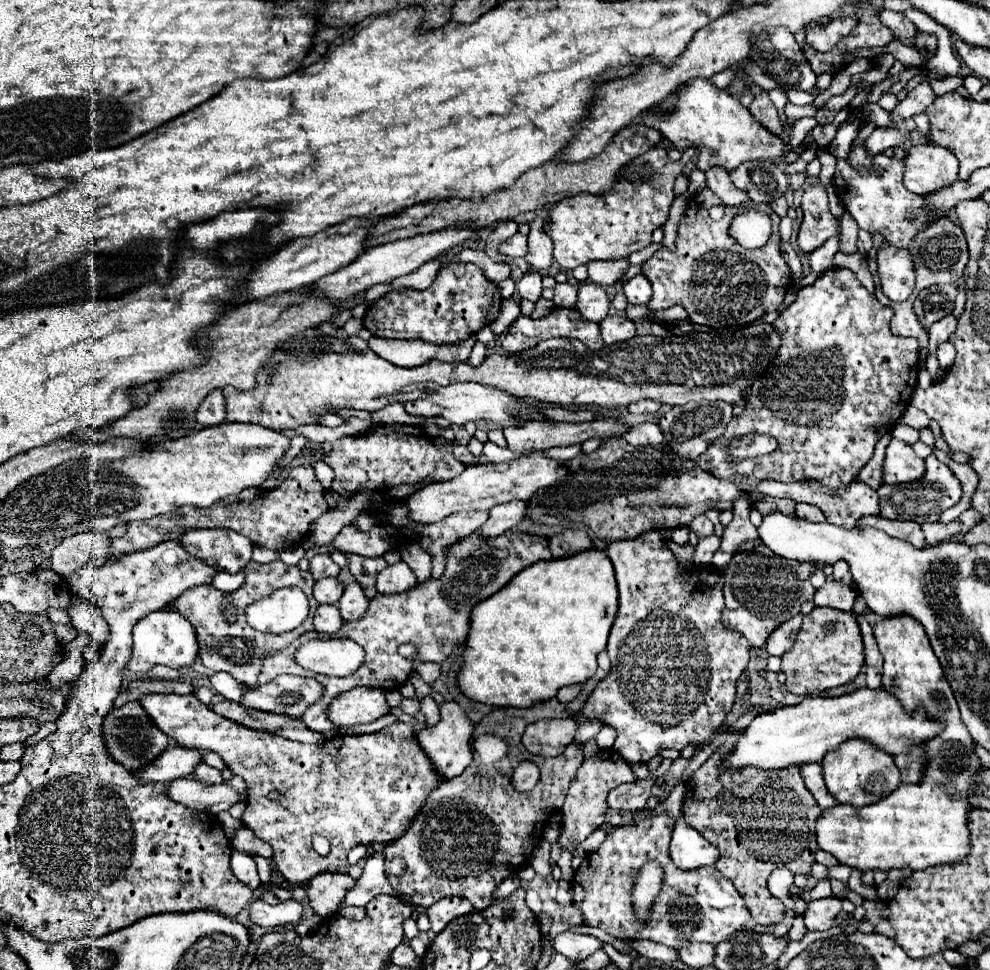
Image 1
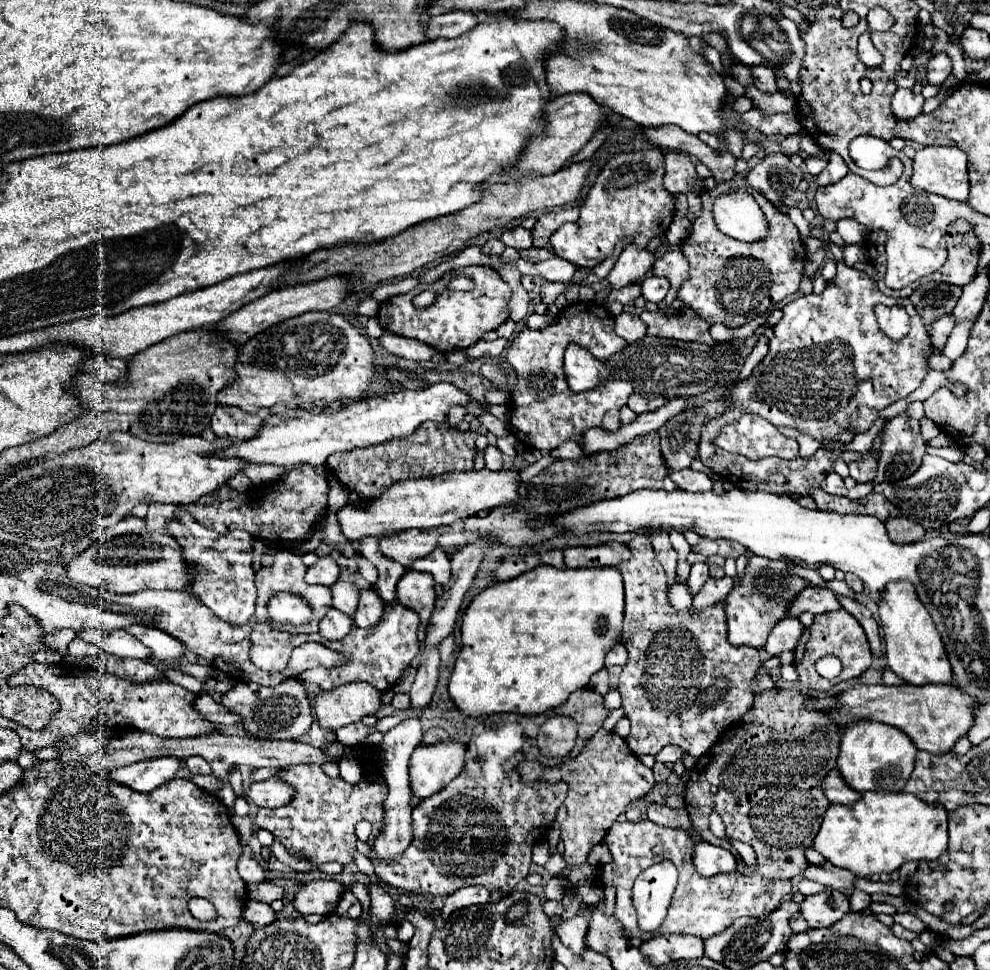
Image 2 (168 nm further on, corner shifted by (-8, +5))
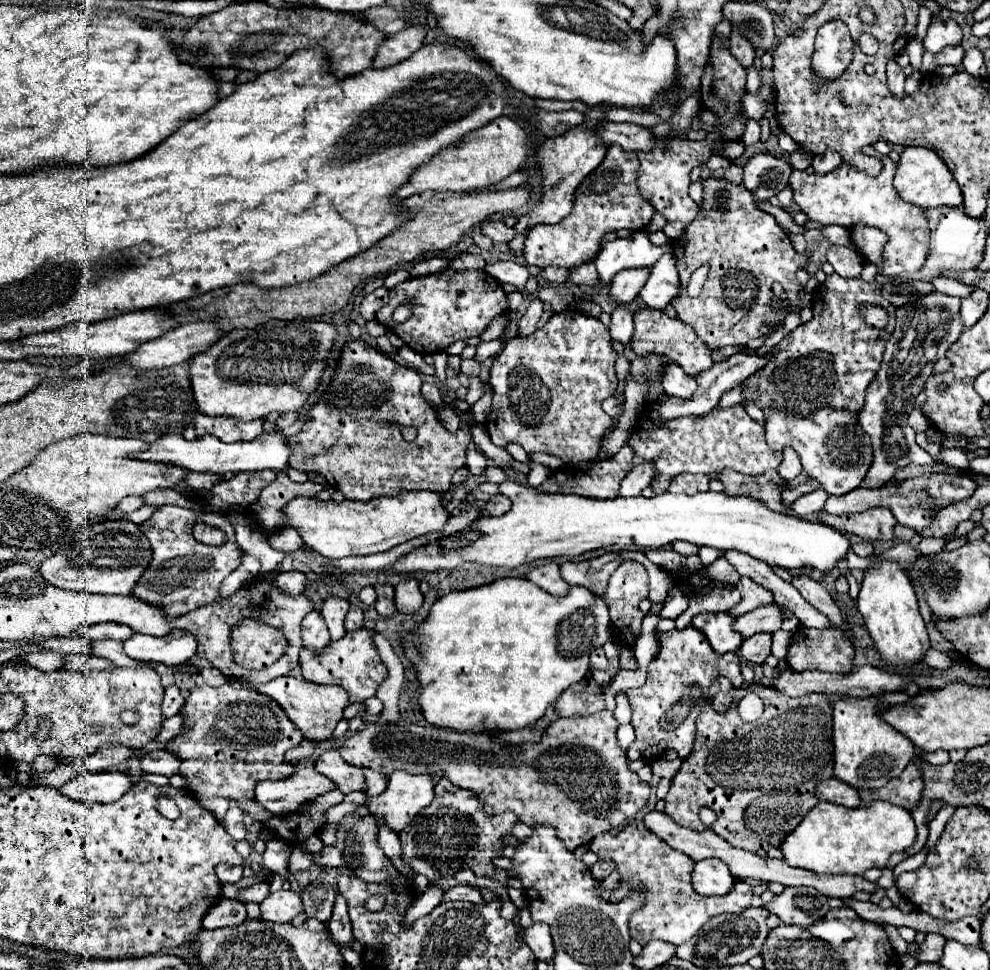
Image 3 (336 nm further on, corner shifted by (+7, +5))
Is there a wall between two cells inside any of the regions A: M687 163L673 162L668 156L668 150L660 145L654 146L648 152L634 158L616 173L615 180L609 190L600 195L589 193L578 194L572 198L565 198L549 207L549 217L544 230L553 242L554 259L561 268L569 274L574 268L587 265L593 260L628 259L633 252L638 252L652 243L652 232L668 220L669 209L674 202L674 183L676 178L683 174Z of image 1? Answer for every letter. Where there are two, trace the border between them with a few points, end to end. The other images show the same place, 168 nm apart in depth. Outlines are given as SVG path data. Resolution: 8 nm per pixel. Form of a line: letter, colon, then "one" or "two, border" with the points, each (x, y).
A: one

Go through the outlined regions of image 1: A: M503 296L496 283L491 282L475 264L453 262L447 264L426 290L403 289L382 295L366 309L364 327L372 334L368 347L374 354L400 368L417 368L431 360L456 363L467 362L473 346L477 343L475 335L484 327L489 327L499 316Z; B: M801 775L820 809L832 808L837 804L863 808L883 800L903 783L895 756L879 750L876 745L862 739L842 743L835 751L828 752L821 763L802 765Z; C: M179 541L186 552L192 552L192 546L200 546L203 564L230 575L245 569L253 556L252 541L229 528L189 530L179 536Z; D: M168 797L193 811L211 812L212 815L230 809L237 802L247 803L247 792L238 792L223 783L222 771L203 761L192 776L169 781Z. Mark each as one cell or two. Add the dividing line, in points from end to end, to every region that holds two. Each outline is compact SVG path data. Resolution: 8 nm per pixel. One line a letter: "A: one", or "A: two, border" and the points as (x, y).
A: two, border (372, 335), (385, 338), (422, 339), (435, 344), (457, 343), (472, 334), (474, 335)
B: two, border (821, 763), (825, 786), (839, 803)
C: one
D: two, border (192, 776), (206, 783), (222, 783)

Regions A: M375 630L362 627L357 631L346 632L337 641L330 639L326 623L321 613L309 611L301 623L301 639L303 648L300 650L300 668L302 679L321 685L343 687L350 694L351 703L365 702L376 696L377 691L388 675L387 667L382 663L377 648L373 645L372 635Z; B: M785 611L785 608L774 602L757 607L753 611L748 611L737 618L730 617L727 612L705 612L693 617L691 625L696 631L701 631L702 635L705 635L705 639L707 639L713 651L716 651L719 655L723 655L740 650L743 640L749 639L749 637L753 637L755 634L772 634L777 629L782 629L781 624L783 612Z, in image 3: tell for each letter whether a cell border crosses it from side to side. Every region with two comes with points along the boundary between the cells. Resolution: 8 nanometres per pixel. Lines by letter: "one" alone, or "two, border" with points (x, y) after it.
A: two, border (330, 642), (319, 650), (303, 648)
B: two, border (734, 618), (731, 627), (744, 639)

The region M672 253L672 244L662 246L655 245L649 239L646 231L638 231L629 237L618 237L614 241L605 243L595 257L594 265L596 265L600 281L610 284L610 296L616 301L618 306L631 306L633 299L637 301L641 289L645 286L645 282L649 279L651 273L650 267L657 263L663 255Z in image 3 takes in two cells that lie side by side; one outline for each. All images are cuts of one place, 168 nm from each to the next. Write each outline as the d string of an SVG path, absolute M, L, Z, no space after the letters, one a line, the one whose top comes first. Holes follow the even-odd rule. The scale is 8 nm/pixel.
M638 231L629 237L618 237L605 243L595 257L600 281L611 284L616 273L639 267L653 267L663 255L672 253L672 244L655 245L646 231Z
M639 267L635 269L623 270L616 273L610 284L610 296L616 301L618 306L631 306L633 299L637 301L641 289L649 279L651 269L649 267Z

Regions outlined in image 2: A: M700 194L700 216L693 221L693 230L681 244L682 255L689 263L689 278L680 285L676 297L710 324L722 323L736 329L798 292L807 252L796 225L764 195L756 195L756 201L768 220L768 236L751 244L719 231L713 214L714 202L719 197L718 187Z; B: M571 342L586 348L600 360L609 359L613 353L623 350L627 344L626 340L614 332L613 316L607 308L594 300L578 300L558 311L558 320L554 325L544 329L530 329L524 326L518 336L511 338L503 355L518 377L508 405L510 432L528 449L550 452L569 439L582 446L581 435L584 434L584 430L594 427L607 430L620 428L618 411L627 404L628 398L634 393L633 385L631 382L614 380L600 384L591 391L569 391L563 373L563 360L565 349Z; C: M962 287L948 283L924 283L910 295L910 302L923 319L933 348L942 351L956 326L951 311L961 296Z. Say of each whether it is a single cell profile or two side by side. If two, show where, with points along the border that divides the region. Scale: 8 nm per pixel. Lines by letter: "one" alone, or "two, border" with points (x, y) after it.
A: one
B: one
C: two, border (950, 314), (941, 315), (927, 328)

